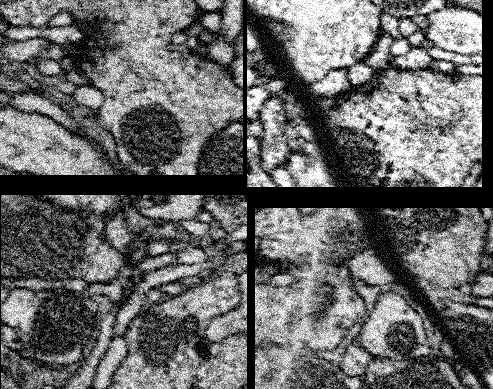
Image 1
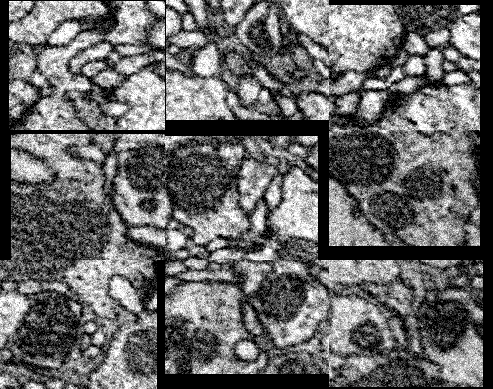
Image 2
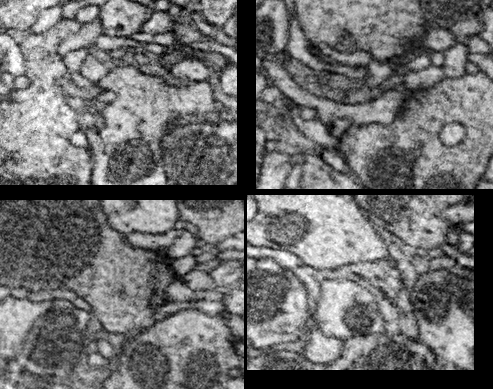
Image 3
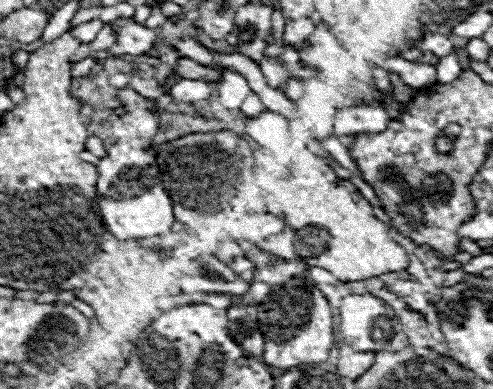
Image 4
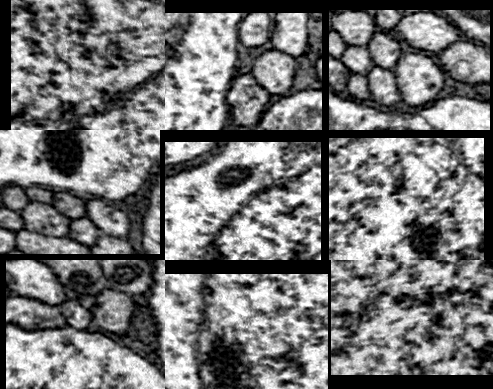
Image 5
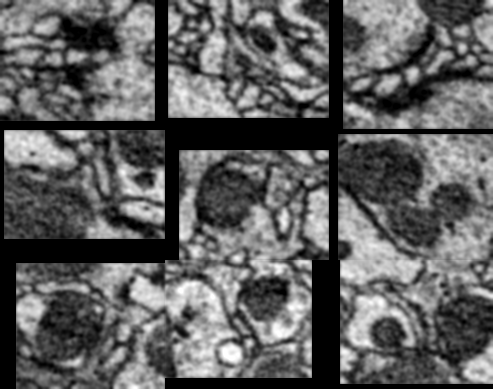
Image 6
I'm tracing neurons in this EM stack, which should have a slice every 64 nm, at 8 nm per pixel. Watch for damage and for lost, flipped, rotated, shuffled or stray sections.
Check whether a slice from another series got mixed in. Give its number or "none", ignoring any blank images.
5

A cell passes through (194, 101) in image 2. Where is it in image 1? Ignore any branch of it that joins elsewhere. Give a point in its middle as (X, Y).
(160, 106)

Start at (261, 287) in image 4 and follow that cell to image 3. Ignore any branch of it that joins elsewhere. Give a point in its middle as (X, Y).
(237, 302)

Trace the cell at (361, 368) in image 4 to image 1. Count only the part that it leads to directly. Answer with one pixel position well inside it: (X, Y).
(355, 362)

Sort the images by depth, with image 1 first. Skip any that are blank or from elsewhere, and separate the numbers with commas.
1, 6, 2, 3, 4

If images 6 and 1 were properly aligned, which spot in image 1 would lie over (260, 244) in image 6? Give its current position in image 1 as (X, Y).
(278, 233)

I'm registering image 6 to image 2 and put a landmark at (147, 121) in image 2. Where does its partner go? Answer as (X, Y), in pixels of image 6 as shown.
(129, 111)

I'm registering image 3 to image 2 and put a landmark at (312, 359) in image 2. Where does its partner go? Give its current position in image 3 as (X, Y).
(293, 354)

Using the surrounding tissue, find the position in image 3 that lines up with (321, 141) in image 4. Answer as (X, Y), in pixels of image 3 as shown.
(326, 143)

